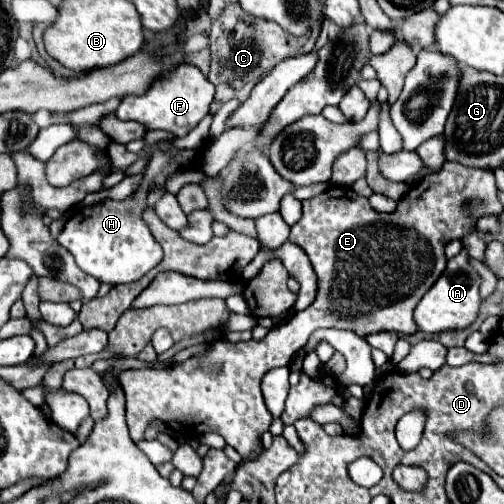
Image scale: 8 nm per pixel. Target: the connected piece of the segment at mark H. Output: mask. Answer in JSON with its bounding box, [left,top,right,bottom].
[56,152,168,284]

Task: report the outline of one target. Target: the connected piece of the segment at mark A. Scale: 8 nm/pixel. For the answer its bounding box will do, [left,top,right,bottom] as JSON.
[414,248,480,334]

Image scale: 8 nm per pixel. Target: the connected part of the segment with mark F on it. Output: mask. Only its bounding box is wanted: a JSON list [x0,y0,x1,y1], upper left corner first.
[114,64,214,136]

